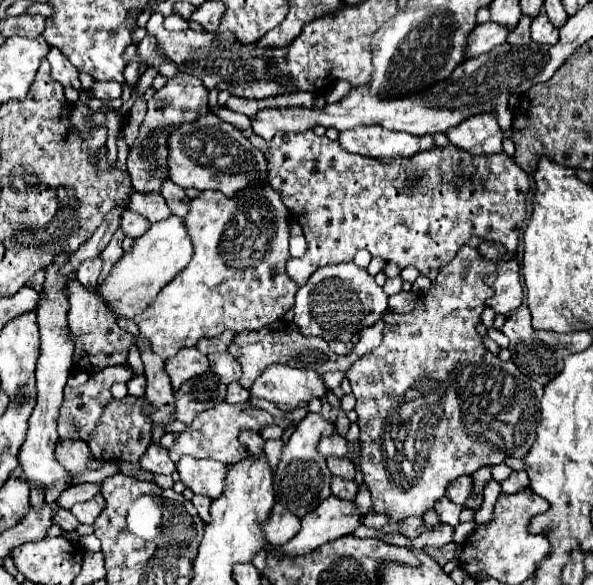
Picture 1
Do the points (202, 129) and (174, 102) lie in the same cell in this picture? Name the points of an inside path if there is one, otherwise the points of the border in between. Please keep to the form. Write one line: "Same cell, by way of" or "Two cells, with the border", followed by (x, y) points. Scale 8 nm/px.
Two cells, with the border (176, 131), (179, 127), (182, 127), (182, 124), (193, 124), (196, 120), (201, 119), (202, 116), (210, 114), (211, 111)

